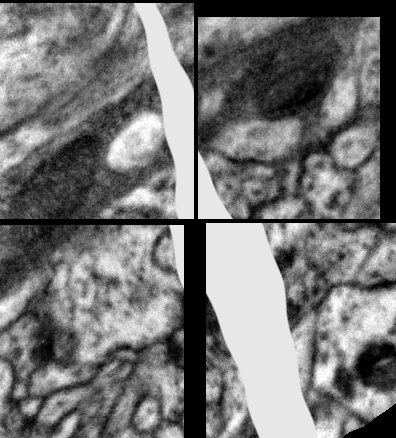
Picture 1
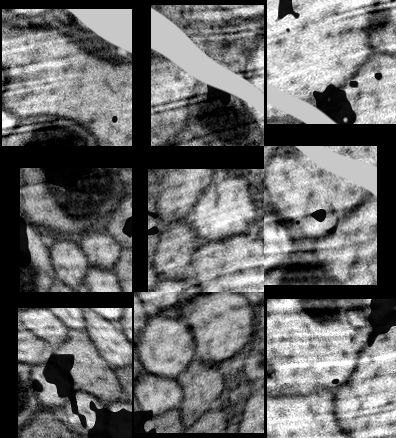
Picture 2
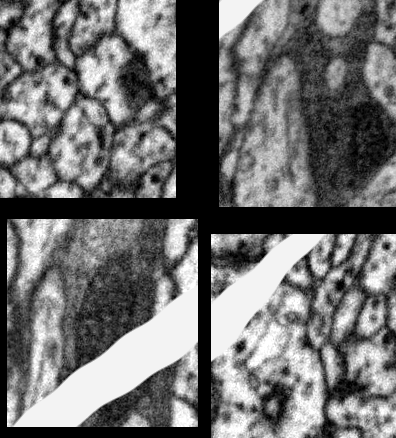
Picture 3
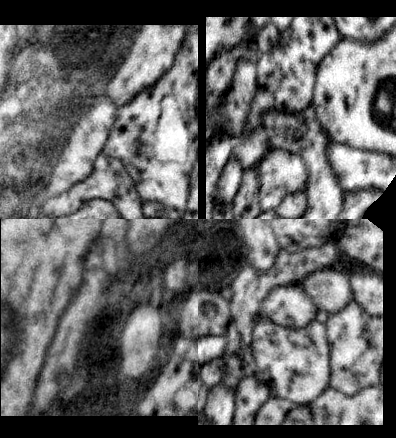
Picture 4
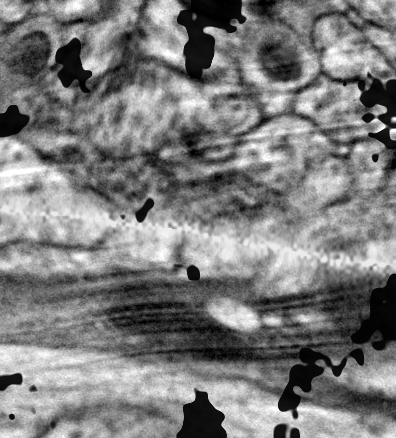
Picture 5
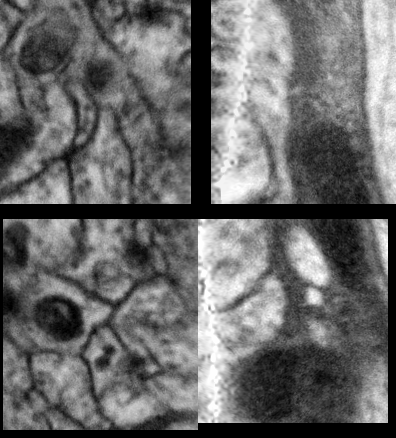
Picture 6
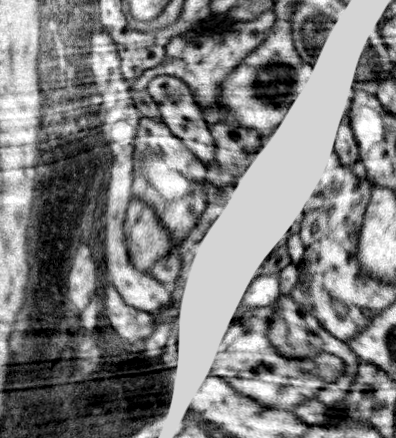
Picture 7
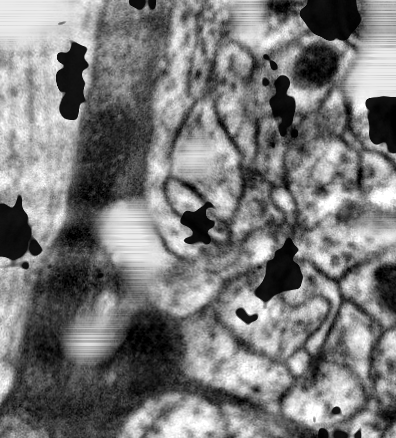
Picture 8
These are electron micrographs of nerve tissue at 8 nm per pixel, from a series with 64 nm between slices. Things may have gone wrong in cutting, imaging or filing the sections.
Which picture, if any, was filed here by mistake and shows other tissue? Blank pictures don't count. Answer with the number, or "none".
2

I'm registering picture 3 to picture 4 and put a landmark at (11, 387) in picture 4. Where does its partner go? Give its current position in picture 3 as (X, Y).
(18, 308)

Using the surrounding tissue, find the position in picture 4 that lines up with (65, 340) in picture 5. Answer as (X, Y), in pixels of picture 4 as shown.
(14, 79)

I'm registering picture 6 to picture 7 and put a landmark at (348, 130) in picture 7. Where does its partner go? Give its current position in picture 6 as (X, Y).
(80, 106)

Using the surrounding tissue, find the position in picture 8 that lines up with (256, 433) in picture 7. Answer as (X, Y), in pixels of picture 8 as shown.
(260, 393)

